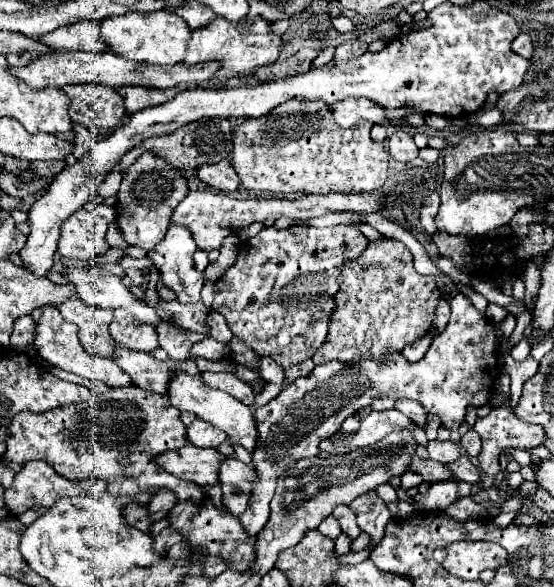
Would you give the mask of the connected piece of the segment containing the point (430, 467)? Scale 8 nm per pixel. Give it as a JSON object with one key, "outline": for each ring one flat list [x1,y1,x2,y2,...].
{"outline":[[417,454,411,456,411,464,407,468,409,472,417,472,423,476,425,482,437,482,437,480,447,480,451,476,451,472,441,464,441,462,435,462,431,458,419,458]]}

